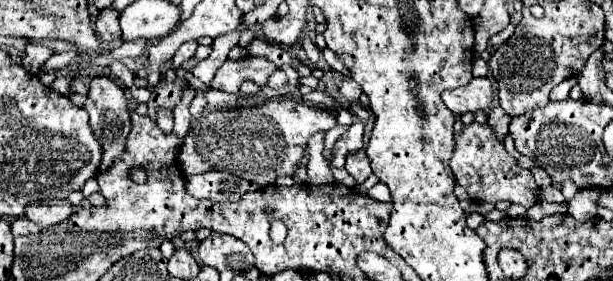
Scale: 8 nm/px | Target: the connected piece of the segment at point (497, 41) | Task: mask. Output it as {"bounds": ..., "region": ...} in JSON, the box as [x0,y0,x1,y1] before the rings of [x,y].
{"bounds":[490,23,516,49],"region":[[[510,23],[506,29],[502,29],[500,33],[496,33],[494,37],[490,37],[490,43],[492,44],[492,47],[494,47],[494,49],[498,49],[500,45],[504,45],[504,43],[508,41],[508,37],[514,33],[514,29],[516,29],[516,27]]]}

